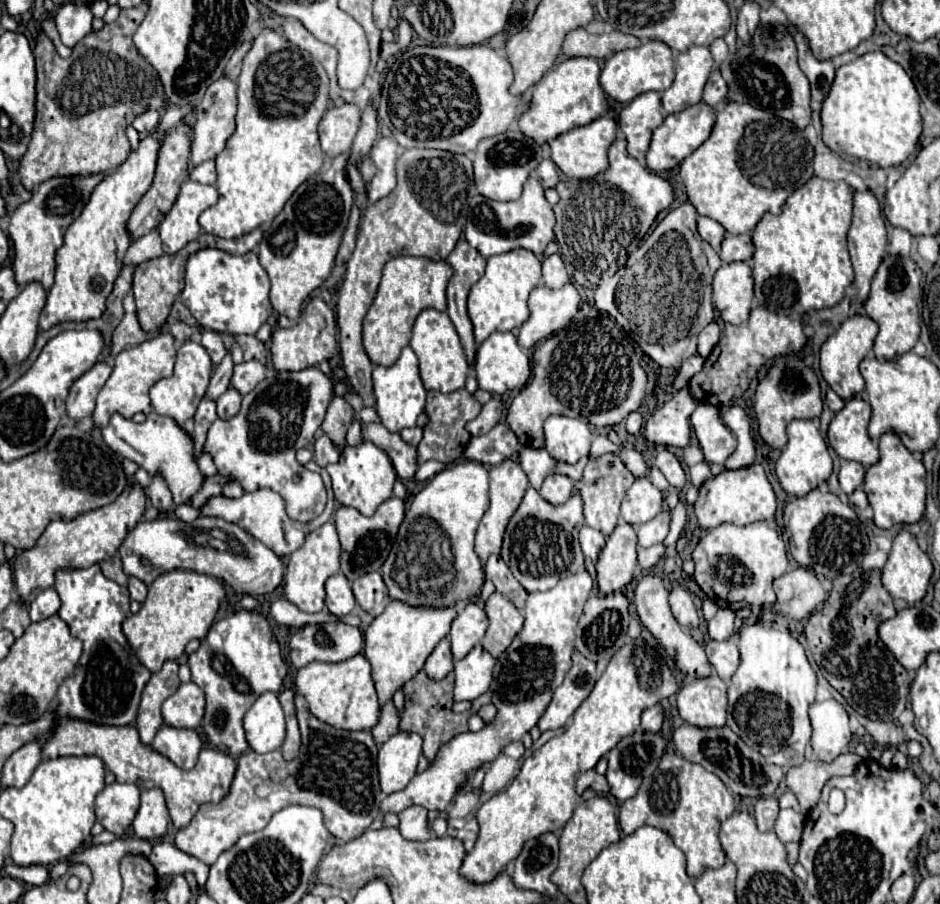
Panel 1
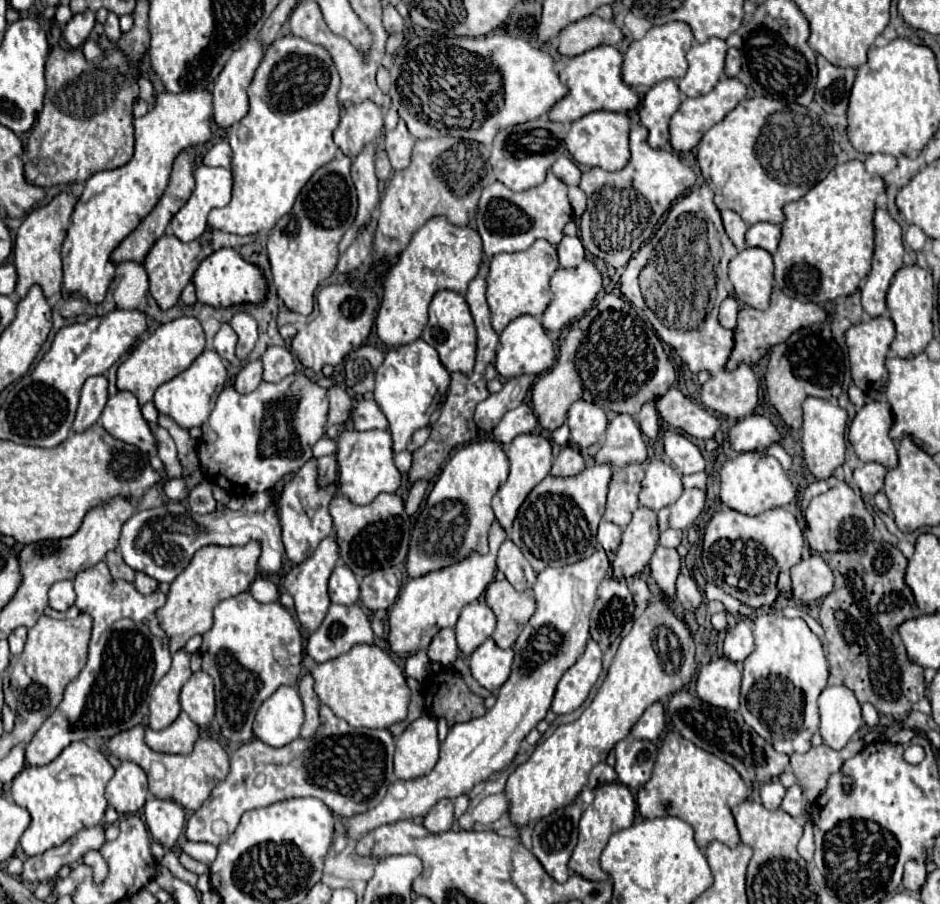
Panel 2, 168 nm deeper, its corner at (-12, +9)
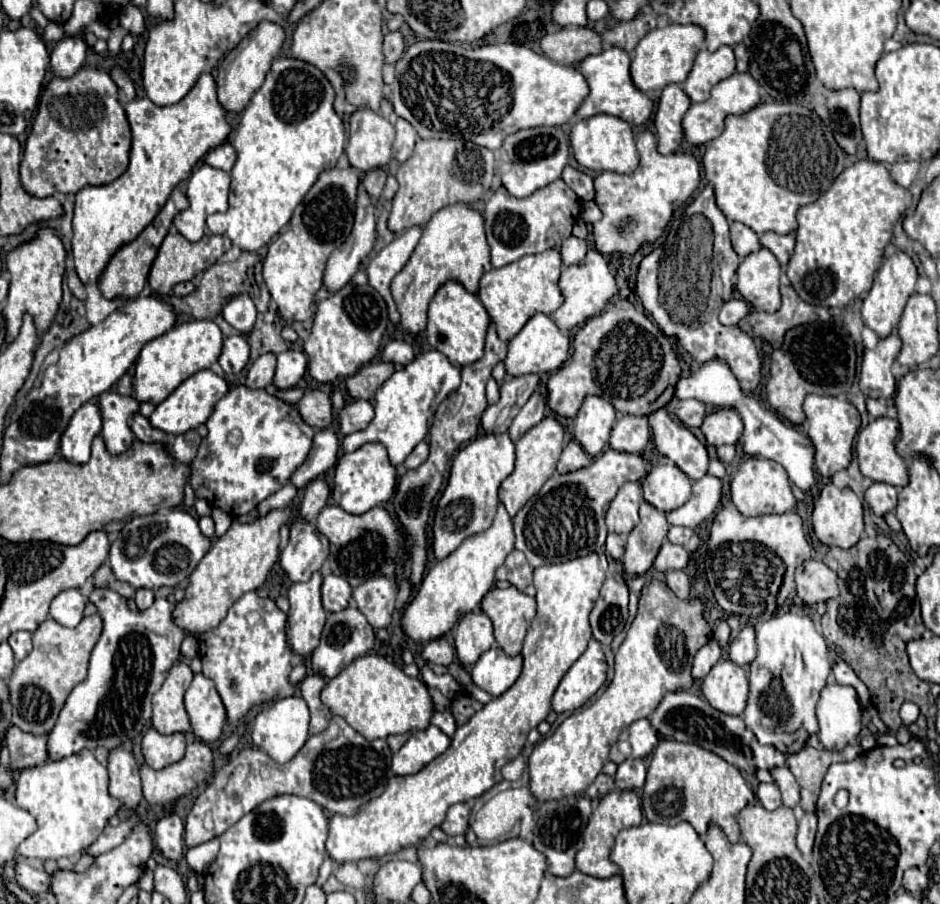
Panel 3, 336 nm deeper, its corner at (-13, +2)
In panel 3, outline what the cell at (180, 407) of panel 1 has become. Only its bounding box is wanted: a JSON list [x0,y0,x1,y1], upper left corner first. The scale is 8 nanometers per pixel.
[150,369,228,435]

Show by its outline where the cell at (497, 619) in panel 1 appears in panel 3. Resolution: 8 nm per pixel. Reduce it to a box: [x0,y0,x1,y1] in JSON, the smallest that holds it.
[482,587,536,655]

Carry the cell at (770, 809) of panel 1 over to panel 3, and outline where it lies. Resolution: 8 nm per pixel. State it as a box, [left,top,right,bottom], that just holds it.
[756,783,782,811]

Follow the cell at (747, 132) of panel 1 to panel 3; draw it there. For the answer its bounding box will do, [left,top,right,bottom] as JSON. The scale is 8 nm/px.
[702,101,844,235]

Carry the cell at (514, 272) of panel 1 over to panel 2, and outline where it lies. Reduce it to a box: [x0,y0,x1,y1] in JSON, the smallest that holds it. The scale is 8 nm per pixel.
[487,240,559,332]

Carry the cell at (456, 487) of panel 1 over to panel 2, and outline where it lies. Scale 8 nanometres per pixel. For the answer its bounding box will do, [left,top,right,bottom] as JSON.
[407,440,509,578]

